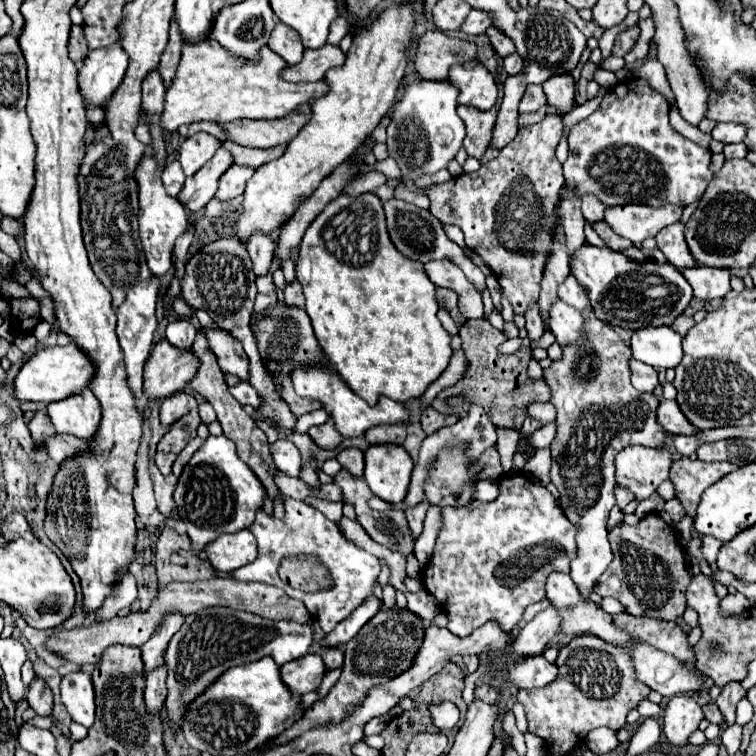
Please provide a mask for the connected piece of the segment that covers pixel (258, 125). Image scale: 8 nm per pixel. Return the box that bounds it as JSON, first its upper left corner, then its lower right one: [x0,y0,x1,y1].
[220,105,310,149]

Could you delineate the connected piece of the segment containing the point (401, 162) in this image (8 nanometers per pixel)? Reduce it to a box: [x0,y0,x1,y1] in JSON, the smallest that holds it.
[388,79,464,179]

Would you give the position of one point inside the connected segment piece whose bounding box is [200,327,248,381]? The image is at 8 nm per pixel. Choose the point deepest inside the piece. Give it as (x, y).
(231, 358)

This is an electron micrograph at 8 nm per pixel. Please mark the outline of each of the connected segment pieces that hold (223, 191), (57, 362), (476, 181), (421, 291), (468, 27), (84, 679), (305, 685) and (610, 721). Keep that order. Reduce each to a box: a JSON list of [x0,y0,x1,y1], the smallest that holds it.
[[216,165,254,201],[14,343,92,403],[428,115,564,315],[296,193,452,405],[460,11,492,33],[60,671,96,727],[280,655,324,695],[518,635,648,755]]

